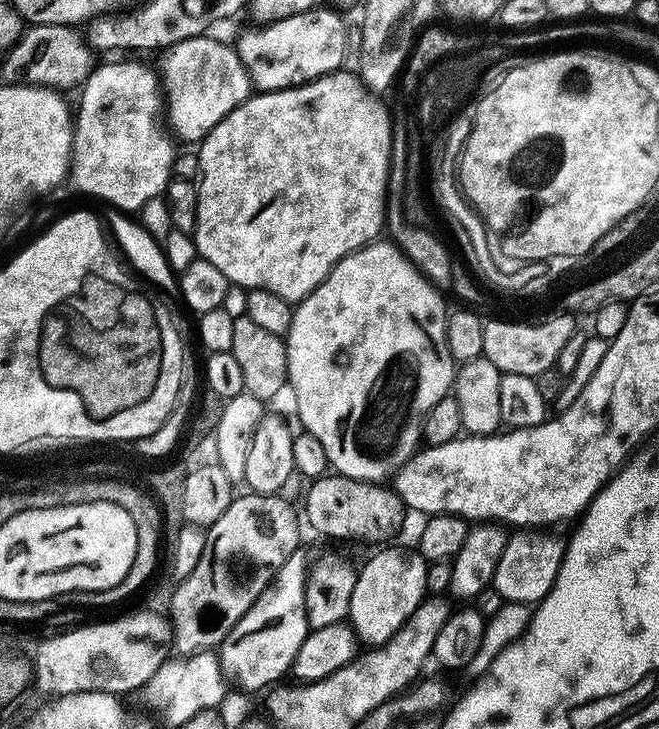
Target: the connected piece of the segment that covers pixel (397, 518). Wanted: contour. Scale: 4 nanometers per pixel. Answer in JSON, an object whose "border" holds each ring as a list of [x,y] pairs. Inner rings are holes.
{"border":[[[325,474],[313,479],[308,488],[308,497],[304,500],[304,508],[308,511],[308,524],[316,532],[324,536],[333,536],[336,540],[354,540],[358,536],[368,536],[371,532],[384,532],[387,528],[396,528],[404,520],[406,509],[403,500],[391,487],[381,486],[376,482],[352,480],[349,476]]]}

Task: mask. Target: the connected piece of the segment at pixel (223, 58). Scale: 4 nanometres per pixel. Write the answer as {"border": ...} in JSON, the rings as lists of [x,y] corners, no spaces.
{"border":[[[190,34],[184,40],[176,40],[163,56],[162,84],[166,102],[186,140],[203,140],[219,120],[226,119],[231,111],[253,95],[254,85],[241,53],[239,56],[220,40]]]}

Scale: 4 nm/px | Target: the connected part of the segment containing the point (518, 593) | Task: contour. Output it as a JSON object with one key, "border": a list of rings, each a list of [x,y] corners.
{"border":[[[520,530],[509,535],[502,550],[492,584],[505,601],[518,604],[535,605],[544,599],[544,595],[552,589],[560,563],[564,561],[565,541],[556,536],[547,536],[544,530]]]}

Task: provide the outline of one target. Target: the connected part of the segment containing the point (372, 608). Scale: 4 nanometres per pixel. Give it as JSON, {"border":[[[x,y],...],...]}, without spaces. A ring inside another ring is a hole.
{"border":[[[384,548],[376,552],[364,565],[359,565],[356,573],[354,594],[350,598],[348,620],[356,639],[364,646],[383,646],[404,623],[414,614],[414,610],[425,598],[426,574],[429,561],[420,555],[419,551],[408,548]]]}

